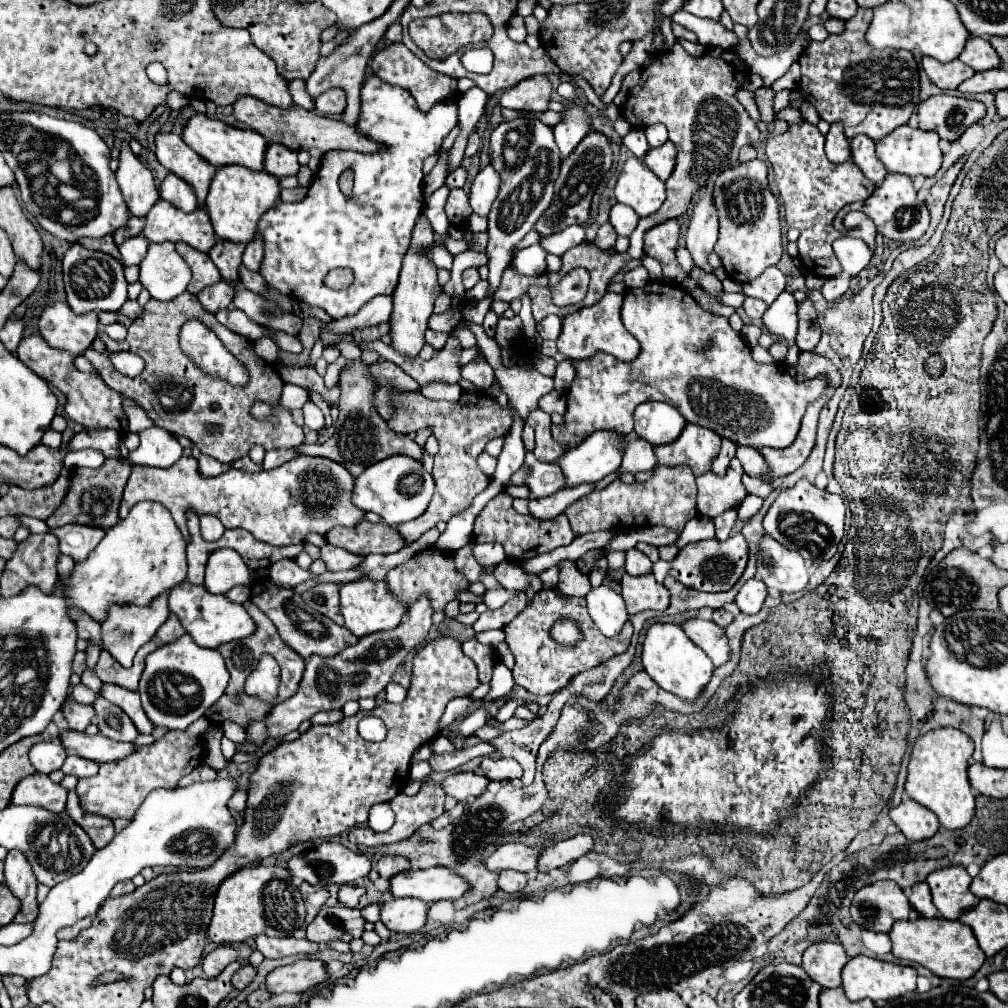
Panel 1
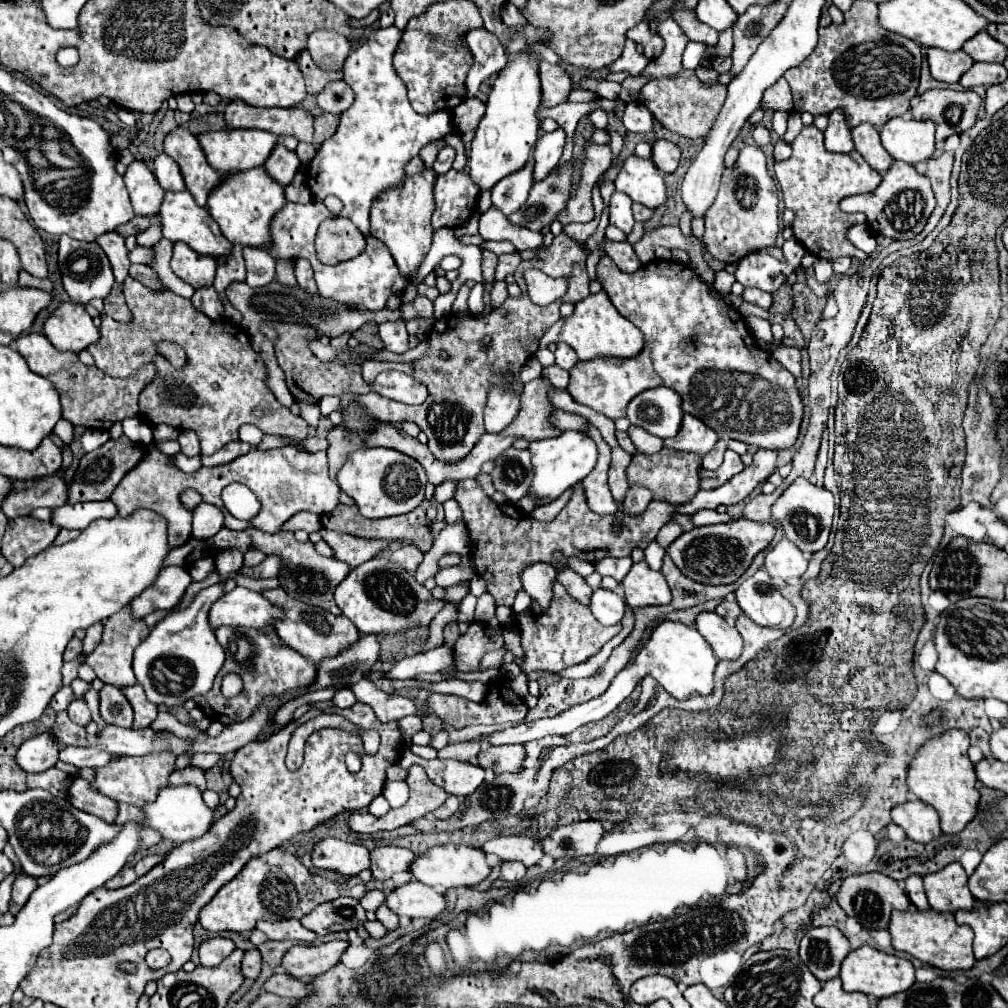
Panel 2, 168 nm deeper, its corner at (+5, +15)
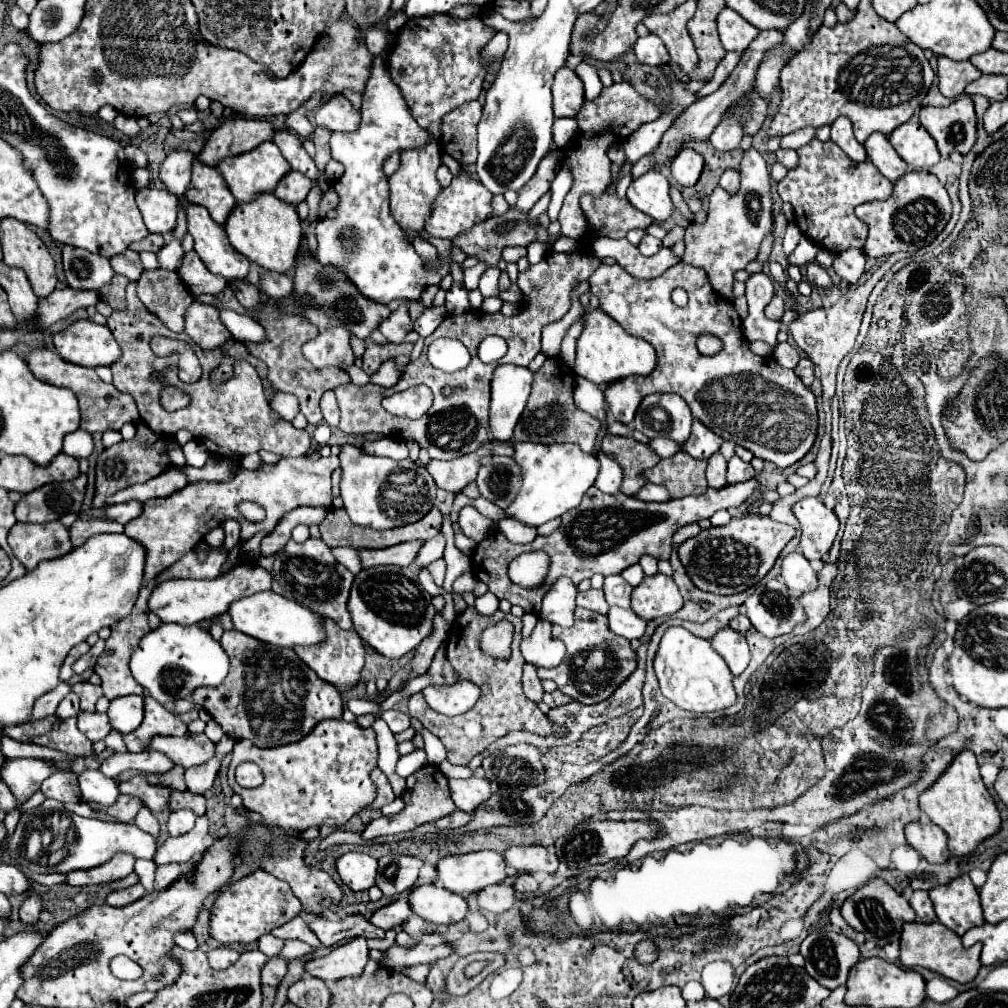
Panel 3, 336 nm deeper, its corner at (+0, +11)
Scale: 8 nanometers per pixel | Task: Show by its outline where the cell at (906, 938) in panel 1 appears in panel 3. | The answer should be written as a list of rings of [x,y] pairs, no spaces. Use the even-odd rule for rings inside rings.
[[[907,923],[907,925],[903,925],[899,959],[907,969],[925,967],[925,969],[931,969],[957,983],[969,983],[977,977],[977,973],[981,969],[979,955],[981,955],[981,945],[965,949],[961,945],[961,939],[941,923]]]

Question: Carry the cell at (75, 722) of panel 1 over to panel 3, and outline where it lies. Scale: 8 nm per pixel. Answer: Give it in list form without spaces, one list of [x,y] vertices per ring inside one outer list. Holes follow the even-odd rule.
[[[81,713],[79,715],[79,731],[91,741],[103,741],[111,733],[109,717],[105,713]]]

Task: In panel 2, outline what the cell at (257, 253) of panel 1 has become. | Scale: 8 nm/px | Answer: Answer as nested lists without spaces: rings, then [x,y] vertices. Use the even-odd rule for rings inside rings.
[[[244,247],[244,261],[246,261],[246,269],[248,269],[248,277],[246,277],[248,285],[262,287],[274,279],[276,261],[268,255],[266,249]]]

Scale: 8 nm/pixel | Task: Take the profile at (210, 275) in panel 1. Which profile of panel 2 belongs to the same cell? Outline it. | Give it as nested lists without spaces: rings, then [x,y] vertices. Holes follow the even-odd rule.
[[[178,241],[178,243],[174,243],[172,269],[182,281],[186,281],[194,289],[198,289],[204,285],[212,285],[214,275],[216,275],[216,261],[210,255],[194,253],[194,249],[190,249]]]

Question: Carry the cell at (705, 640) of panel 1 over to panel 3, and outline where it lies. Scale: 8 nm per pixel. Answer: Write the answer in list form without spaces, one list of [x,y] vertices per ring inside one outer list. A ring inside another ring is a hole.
[[[725,627],[711,639],[711,645],[725,659],[733,675],[741,675],[747,669],[751,655],[745,635],[733,631],[731,627]]]

